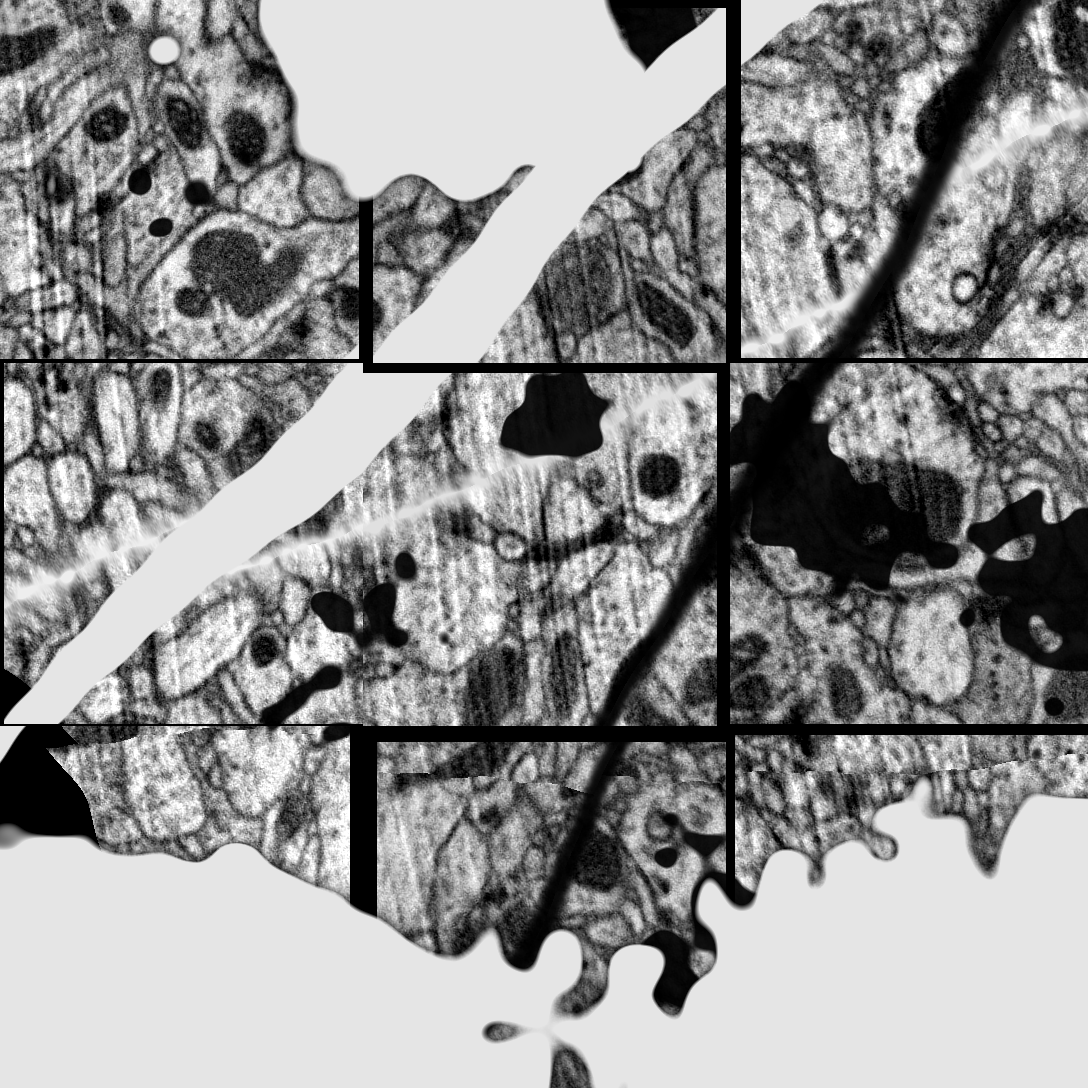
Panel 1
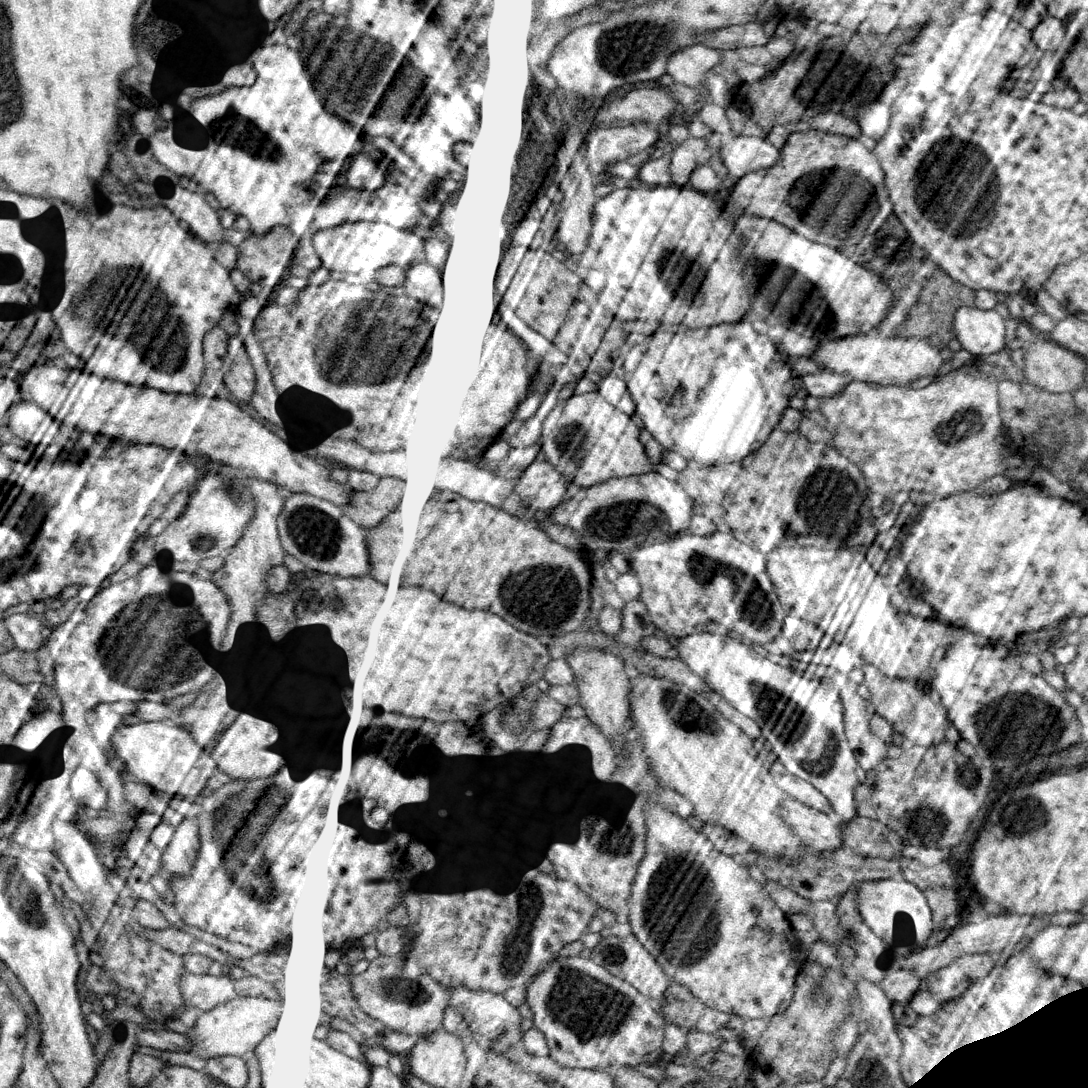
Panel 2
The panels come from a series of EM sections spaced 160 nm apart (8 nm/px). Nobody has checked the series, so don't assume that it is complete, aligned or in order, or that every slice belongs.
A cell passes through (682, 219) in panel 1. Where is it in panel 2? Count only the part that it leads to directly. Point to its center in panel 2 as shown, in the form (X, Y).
(239, 372)

